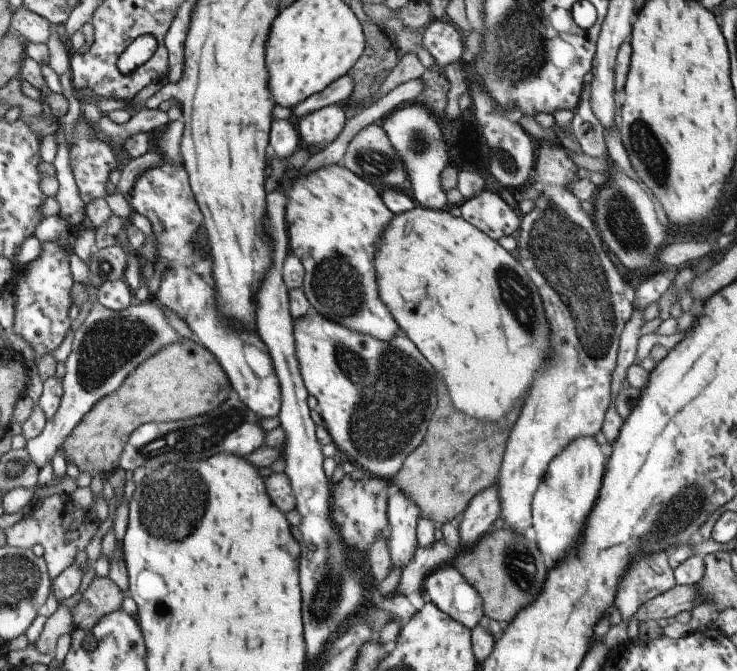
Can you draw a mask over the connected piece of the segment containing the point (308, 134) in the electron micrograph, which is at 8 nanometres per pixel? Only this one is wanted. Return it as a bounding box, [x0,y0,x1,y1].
[294,105,345,146]

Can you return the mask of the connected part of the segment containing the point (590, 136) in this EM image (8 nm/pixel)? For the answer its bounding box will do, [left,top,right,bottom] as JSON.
[569,77,606,158]

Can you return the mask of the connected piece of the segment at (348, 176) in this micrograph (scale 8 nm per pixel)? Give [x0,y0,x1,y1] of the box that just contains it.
[285,164,402,342]

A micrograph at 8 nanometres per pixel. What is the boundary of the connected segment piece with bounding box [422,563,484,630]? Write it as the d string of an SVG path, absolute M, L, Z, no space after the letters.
M451 563L427 574L422 590L441 612L467 630L477 626L484 615L481 597Z

